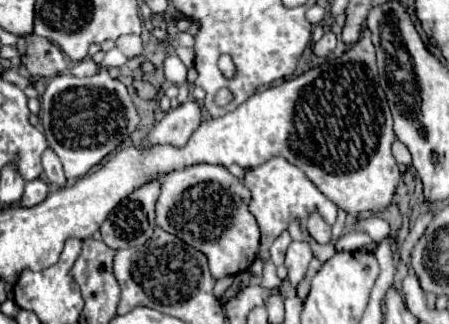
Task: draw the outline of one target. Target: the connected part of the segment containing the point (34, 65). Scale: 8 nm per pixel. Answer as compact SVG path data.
M38 34L18 36L16 44L22 64L28 68L32 76L52 78L62 74L68 68L68 60L64 60L60 48Z

